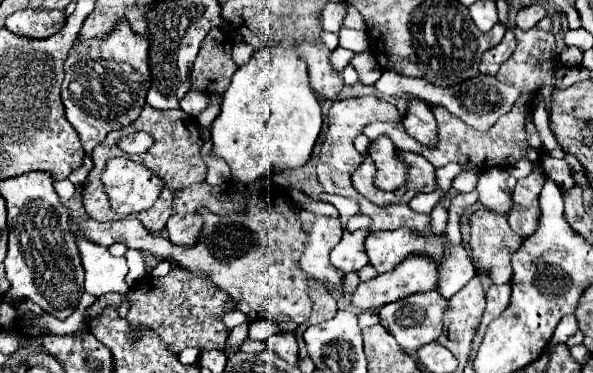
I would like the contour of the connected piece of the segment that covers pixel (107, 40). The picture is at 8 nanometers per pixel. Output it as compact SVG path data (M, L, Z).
M117 21L115 29L103 39L87 39L71 49L65 61L65 79L61 83L61 99L67 121L75 127L85 153L91 153L105 135L121 129L139 117L145 95L151 85L147 65L149 43L133 33L129 23Z

